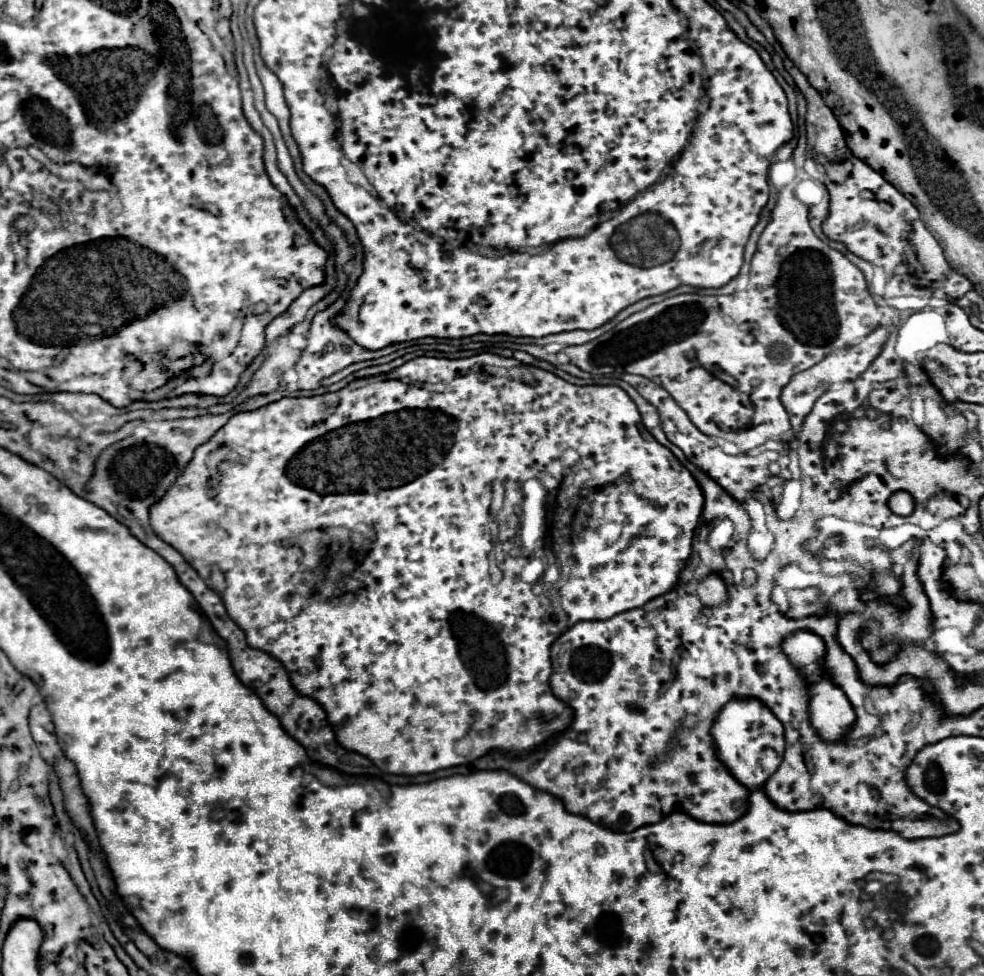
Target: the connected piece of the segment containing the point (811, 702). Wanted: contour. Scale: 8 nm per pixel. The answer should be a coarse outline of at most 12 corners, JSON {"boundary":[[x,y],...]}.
{"boundary":[[796,631],[782,651],[808,687],[810,725],[836,743],[856,723],[842,687],[824,673],[826,643]]}

